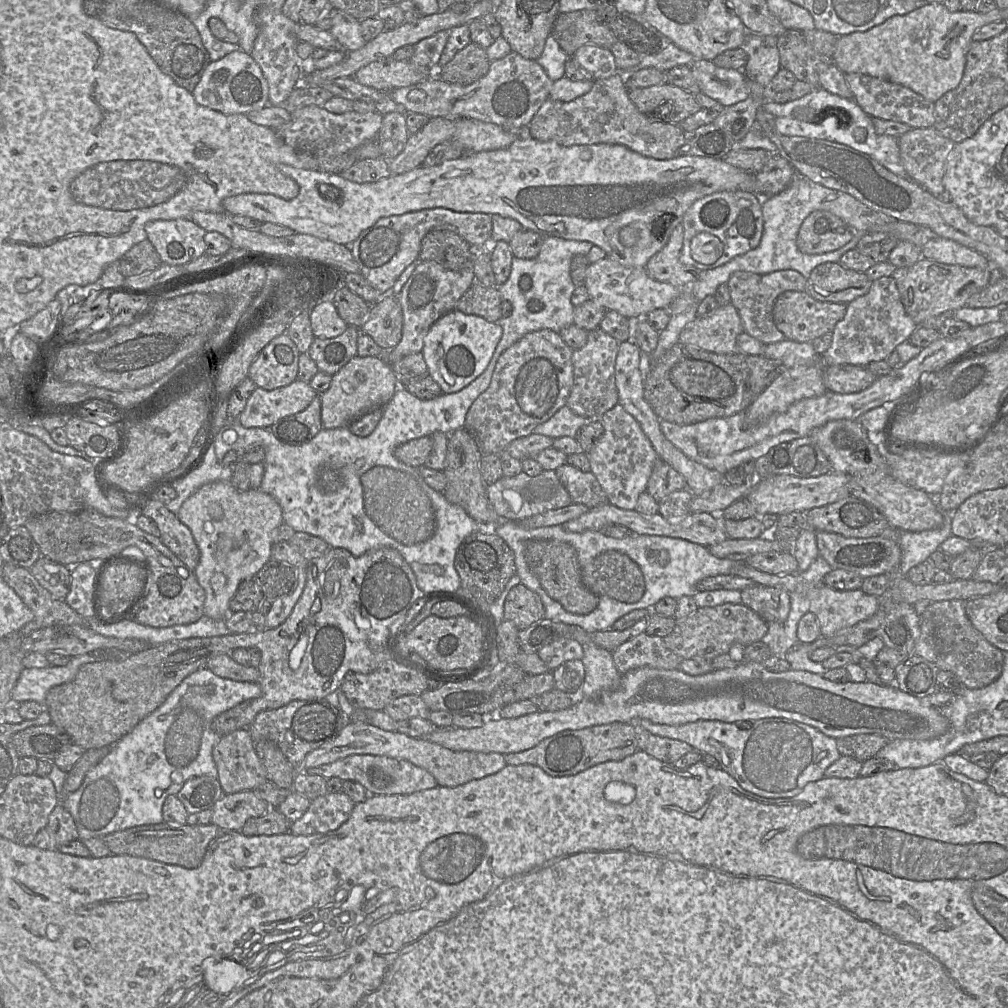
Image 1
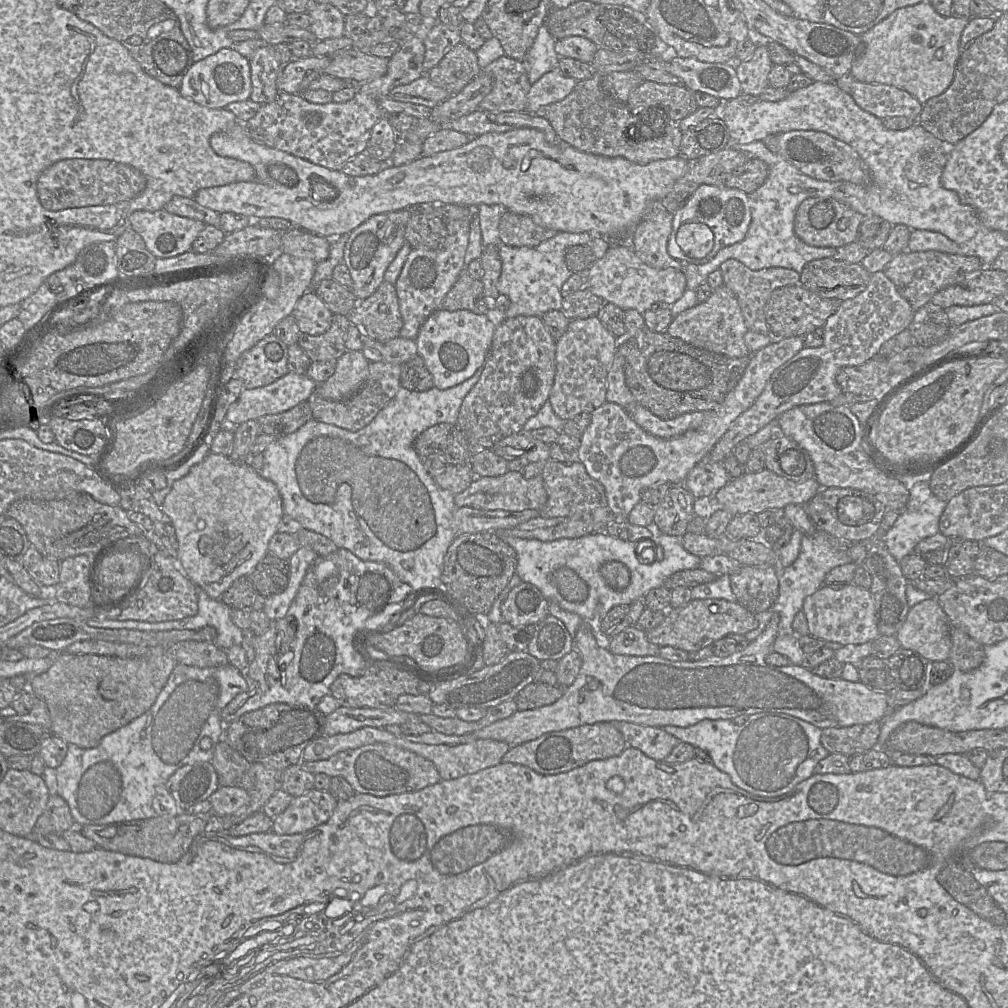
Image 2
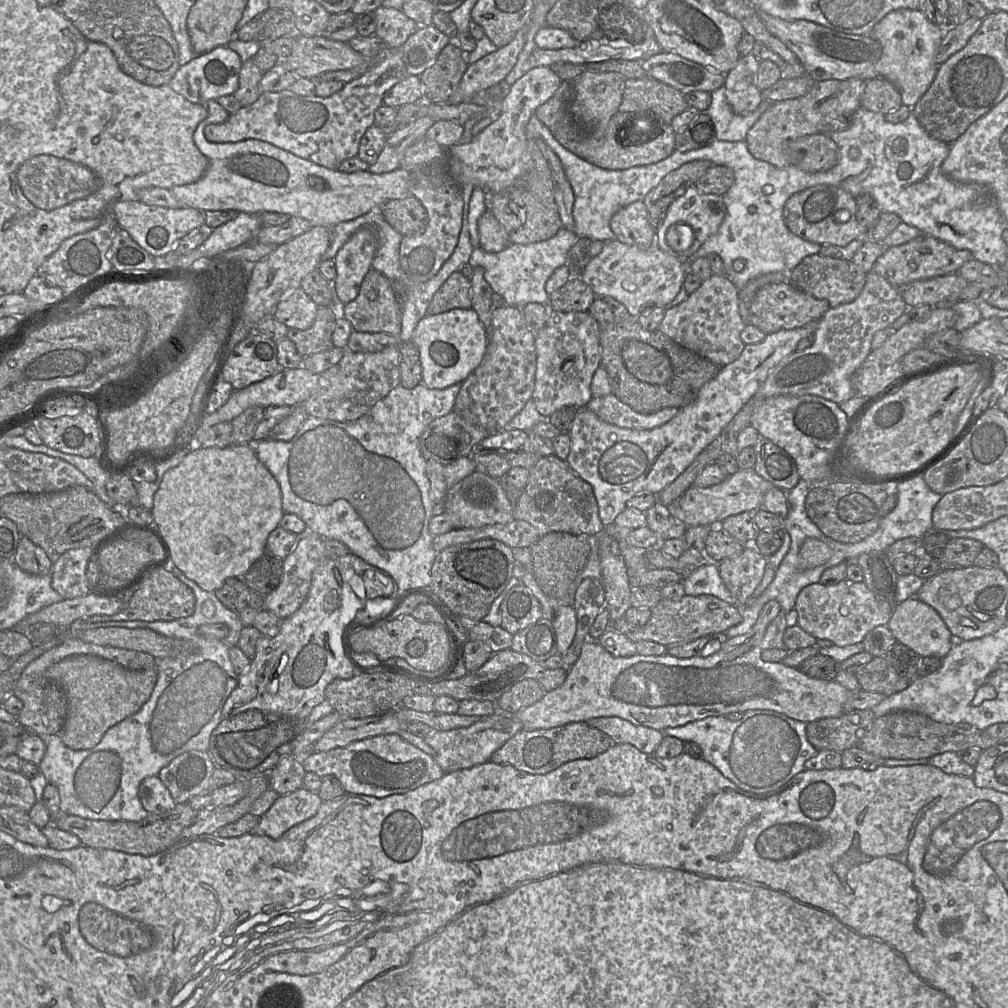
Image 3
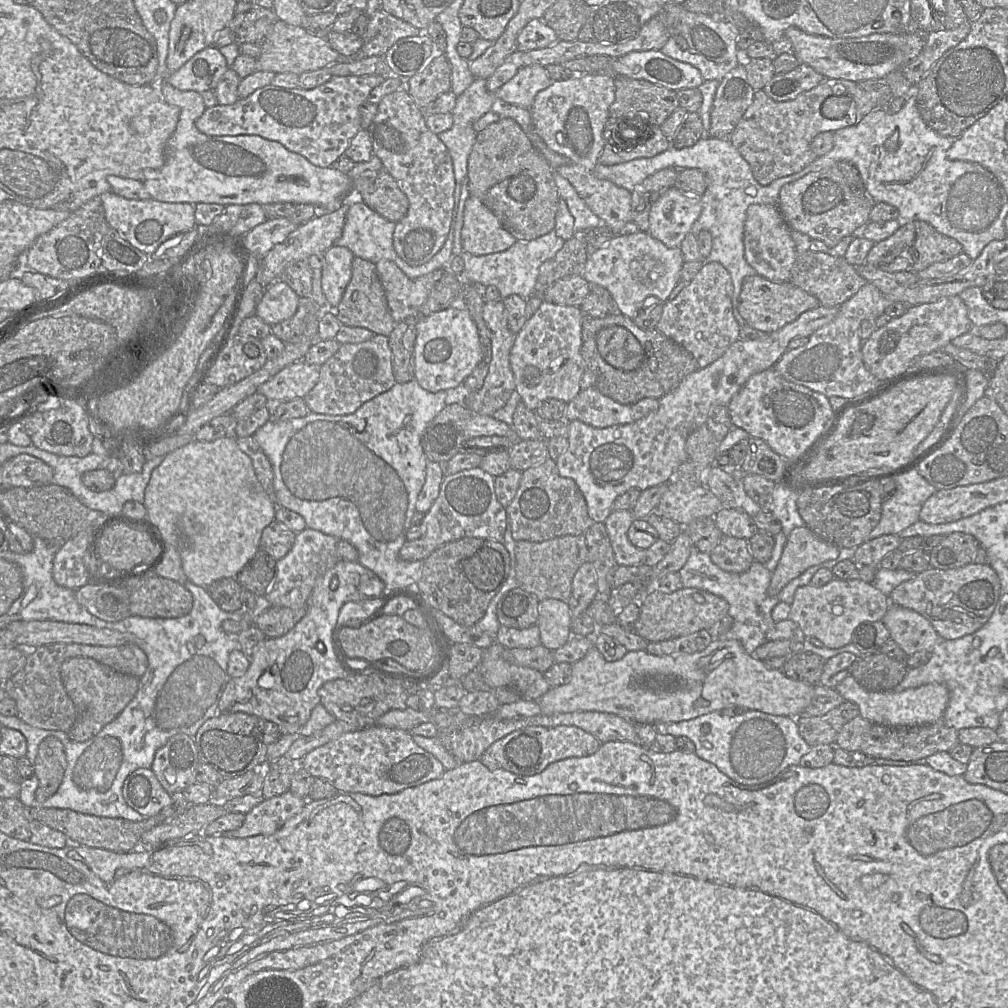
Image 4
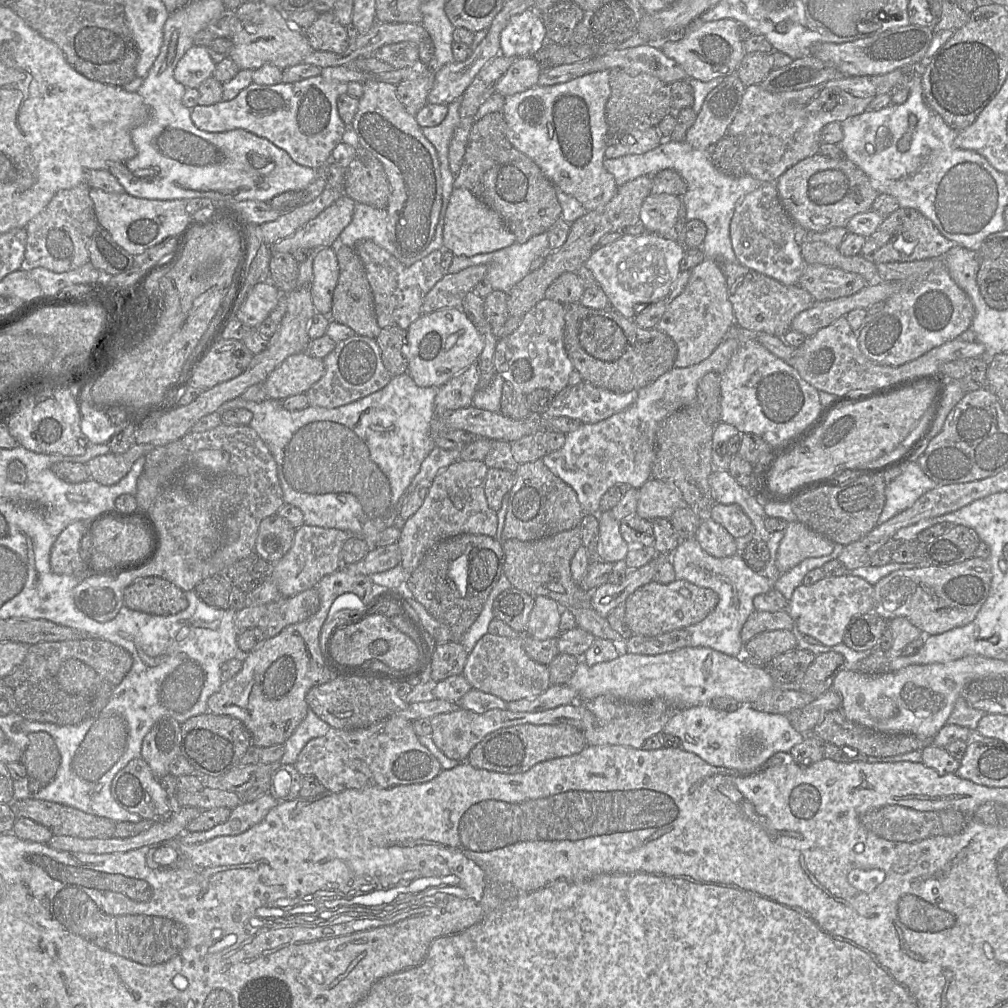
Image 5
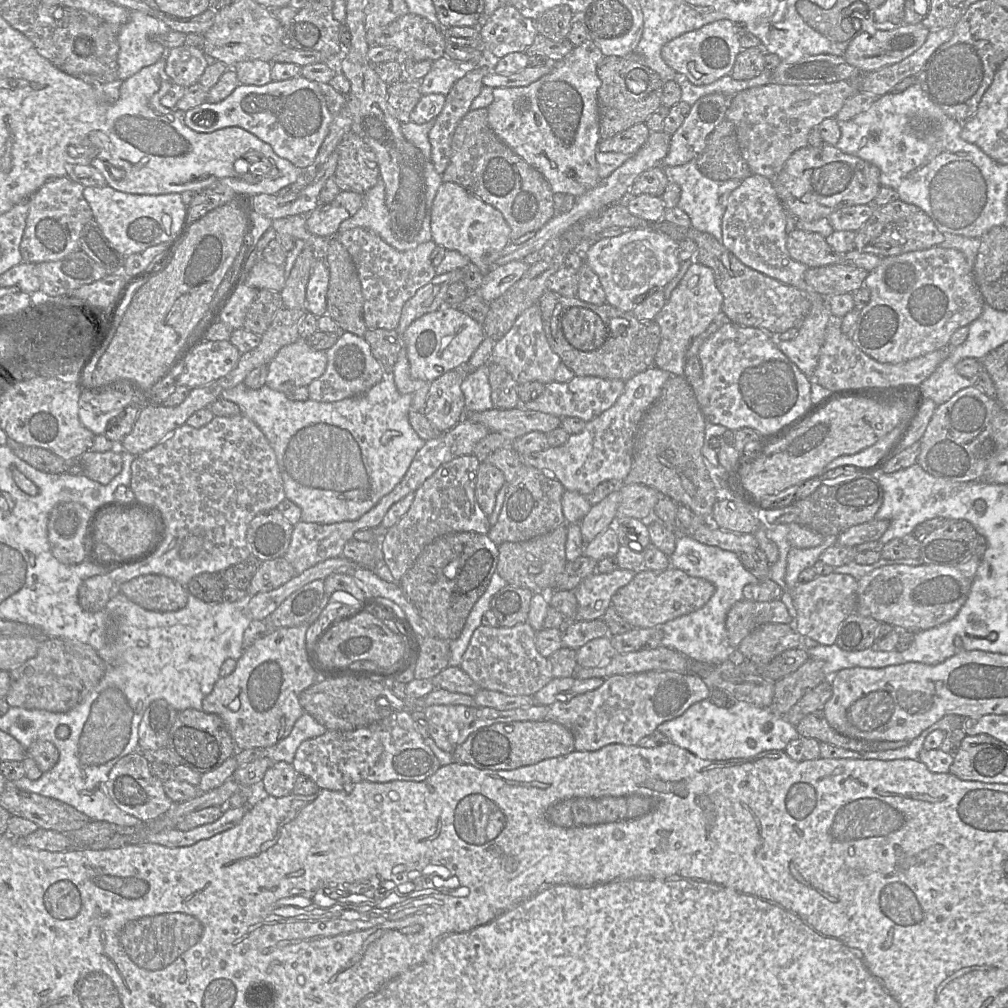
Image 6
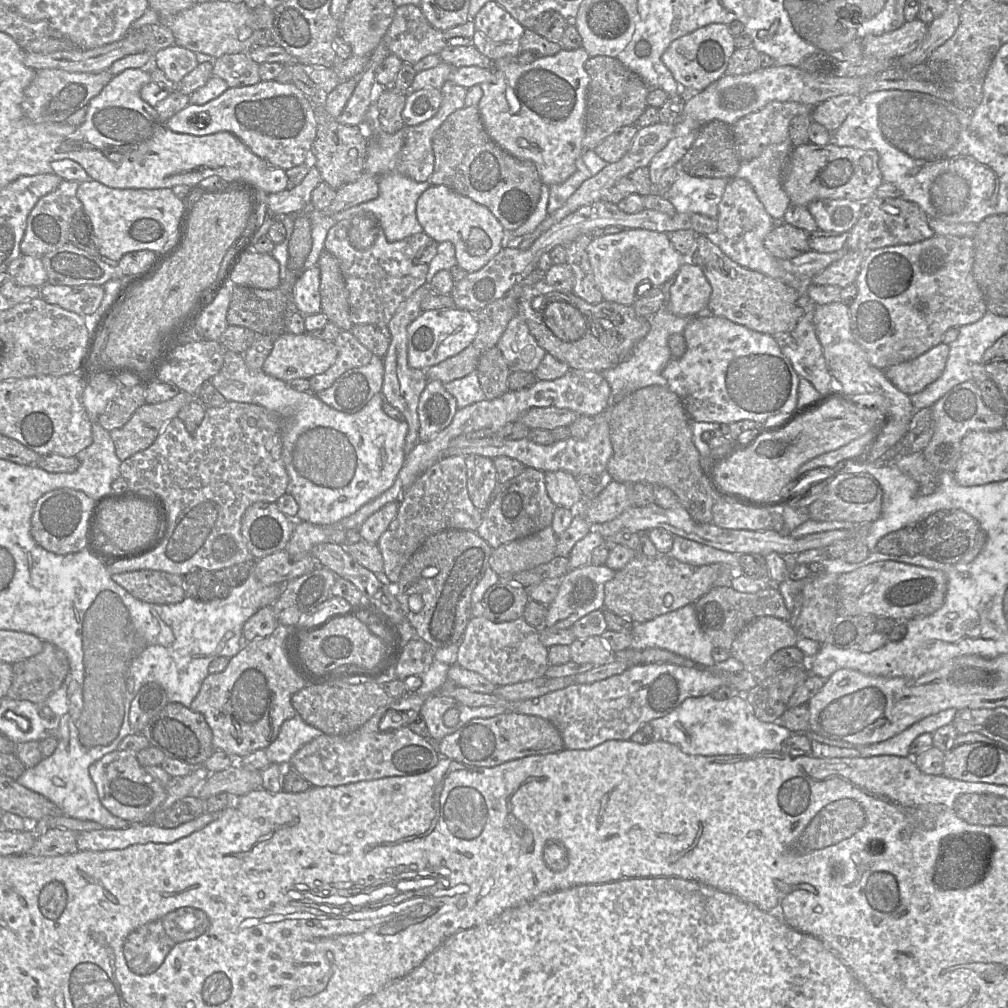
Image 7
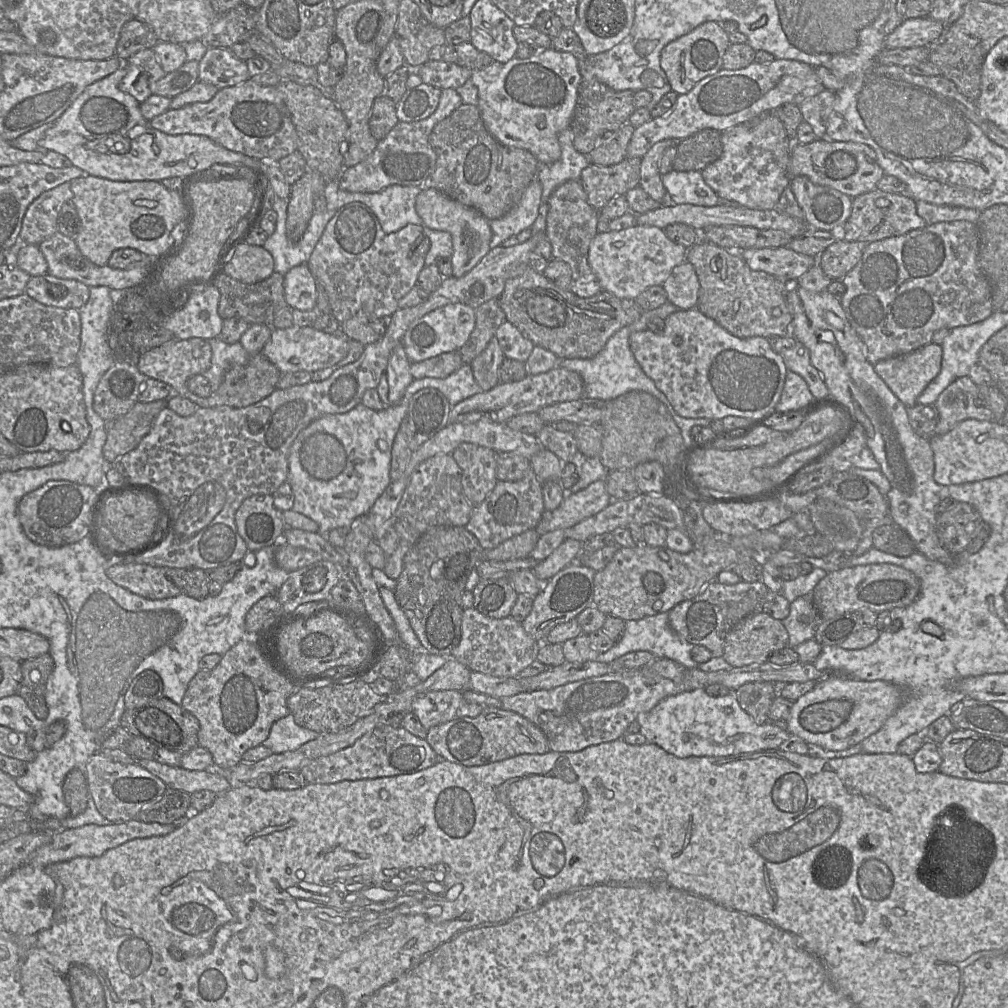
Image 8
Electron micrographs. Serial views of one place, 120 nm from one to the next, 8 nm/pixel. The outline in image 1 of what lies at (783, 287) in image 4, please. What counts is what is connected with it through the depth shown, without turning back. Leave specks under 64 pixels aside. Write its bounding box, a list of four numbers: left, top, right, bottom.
[773,291,846,343]

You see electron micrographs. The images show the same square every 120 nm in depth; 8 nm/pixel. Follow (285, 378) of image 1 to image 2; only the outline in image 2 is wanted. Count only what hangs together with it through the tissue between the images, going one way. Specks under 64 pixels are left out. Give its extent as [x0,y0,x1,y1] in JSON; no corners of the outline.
[233,333,288,389]

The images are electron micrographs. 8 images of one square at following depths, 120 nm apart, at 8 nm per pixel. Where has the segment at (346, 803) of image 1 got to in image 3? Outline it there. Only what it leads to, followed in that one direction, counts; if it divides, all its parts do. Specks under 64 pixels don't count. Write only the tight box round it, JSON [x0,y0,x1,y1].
[249,788,322,839]

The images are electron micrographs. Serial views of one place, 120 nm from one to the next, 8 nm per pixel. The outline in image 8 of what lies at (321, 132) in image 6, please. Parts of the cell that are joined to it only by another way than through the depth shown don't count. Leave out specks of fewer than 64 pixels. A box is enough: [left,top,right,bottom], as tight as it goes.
[150,79,297,163]

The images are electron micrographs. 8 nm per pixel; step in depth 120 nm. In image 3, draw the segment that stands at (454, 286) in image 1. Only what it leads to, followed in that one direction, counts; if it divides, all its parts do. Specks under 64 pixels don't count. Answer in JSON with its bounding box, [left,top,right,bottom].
[400,137,464,282]

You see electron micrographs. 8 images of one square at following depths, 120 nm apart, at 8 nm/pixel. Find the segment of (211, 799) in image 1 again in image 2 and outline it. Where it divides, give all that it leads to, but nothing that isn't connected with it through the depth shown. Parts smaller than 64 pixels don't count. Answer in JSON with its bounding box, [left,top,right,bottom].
[166,762,219,810]

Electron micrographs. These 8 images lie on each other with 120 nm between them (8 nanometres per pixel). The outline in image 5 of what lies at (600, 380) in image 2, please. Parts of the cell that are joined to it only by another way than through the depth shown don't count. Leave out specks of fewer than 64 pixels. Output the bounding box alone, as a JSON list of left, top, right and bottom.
[494,298,574,395]

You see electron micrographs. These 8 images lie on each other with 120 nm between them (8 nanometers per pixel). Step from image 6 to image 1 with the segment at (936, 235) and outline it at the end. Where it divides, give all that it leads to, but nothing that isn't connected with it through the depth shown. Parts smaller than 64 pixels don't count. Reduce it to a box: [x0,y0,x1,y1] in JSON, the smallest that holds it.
[892,258,990,325]

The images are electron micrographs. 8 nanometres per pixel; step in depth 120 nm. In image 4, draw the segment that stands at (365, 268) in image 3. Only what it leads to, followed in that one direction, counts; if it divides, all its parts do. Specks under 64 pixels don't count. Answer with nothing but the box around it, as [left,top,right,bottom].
[321,246,354,307]

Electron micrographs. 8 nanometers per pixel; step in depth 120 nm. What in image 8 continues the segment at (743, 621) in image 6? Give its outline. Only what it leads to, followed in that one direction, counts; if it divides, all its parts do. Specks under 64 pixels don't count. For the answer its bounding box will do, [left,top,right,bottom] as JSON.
[669,580,789,657]

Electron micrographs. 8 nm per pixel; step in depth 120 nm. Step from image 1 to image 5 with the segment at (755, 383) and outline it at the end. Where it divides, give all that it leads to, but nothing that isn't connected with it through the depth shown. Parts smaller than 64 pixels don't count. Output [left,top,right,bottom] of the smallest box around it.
[563,302,677,393]

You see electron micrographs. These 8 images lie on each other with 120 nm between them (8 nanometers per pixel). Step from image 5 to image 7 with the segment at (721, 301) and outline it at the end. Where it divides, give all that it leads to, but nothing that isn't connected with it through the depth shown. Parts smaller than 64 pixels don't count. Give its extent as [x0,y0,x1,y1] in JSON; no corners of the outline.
[665,260,712,317]

